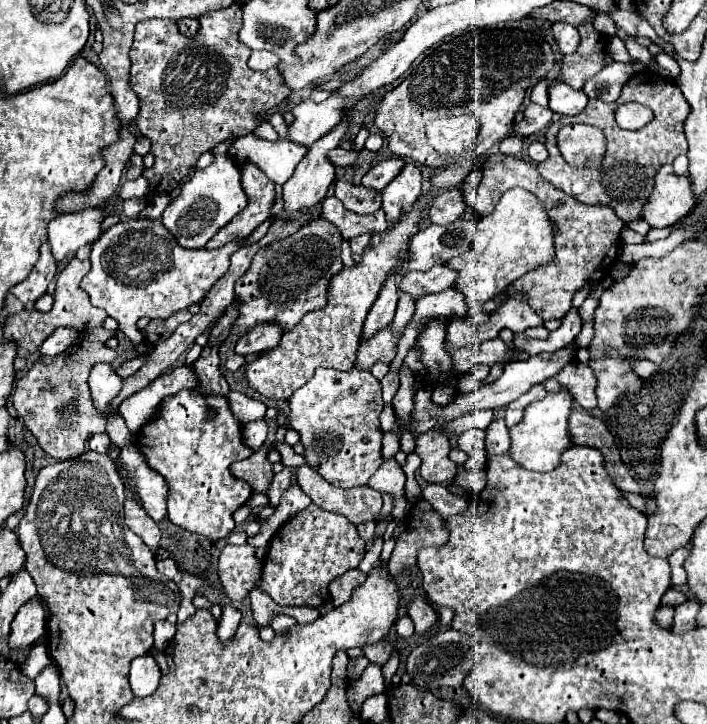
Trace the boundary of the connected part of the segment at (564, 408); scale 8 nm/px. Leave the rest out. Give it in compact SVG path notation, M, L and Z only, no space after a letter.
M563 388L559 394L547 394L541 402L533 402L527 406L523 422L509 428L511 436L511 456L517 464L525 466L533 472L549 472L557 468L561 452L571 446L571 438L567 434L567 418L571 410L573 398Z

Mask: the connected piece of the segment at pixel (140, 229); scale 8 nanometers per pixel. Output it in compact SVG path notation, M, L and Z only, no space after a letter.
M121 220L119 224L107 228L97 242L91 246L91 270L81 280L81 288L89 294L93 306L103 308L111 318L119 322L119 330L125 330L125 336L133 344L140 344L144 341L142 335L137 335L137 320L143 317L149 319L165 319L171 316L175 310L189 308L191 304L205 298L205 294L211 290L211 286L229 270L229 256L239 248L239 242L229 242L223 248L217 250L185 250L177 244L173 234L159 222L159 220Z

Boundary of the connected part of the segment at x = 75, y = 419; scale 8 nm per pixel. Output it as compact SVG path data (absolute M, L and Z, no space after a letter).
M83 340L53 358L41 356L33 368L15 384L13 406L17 414L21 414L27 430L37 438L37 446L43 448L47 456L55 460L77 458L83 454L85 442L93 434L105 432L105 420L93 404L87 376L93 364L113 362L115 356L117 350L107 348L103 342Z

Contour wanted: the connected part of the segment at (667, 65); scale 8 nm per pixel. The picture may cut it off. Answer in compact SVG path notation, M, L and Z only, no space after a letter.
M659 53L655 55L655 58L657 60L657 63L661 67L667 69L671 73L671 75L674 76L675 78L678 77L681 69L677 62L671 56L665 53Z

